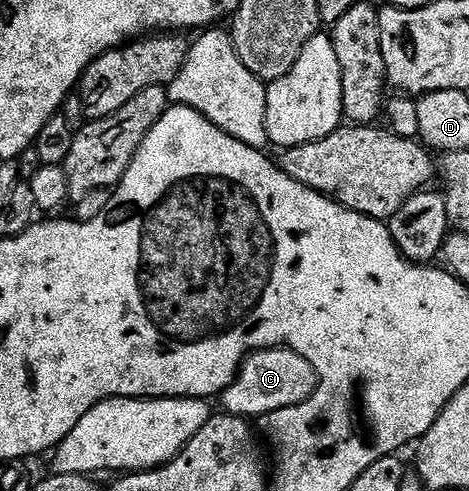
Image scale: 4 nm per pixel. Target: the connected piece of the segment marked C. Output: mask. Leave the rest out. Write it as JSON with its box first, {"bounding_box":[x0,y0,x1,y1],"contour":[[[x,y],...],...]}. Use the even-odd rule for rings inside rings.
{"bounding_box":[220,348,317,418],"contour":[[[264,348],[262,352],[250,352],[237,371],[237,377],[227,386],[227,390],[221,393],[220,403],[225,403],[224,411],[230,416],[243,416],[246,418],[260,418],[272,411],[281,410],[283,407],[295,406],[303,402],[317,389],[317,375],[307,362],[299,354],[295,354],[289,348]]]}

